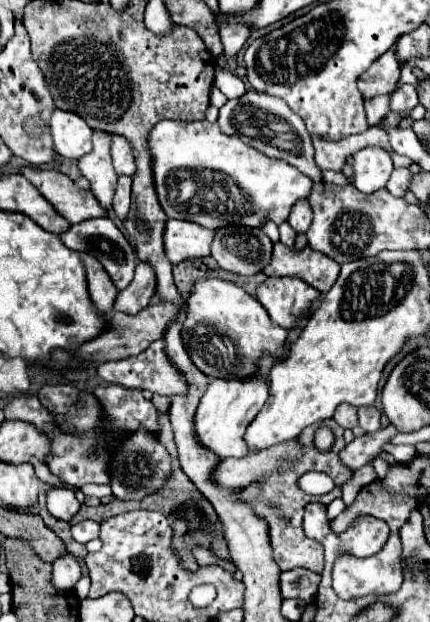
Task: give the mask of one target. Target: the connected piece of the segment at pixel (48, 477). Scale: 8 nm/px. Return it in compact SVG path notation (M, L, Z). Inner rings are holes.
M31 458L29 464L35 466L35 472L37 472L37 476L39 476L43 482L49 482L49 484L55 484L55 486L57 486L57 478L53 478L53 474L47 470L47 466L45 466L43 462L39 462L37 458Z

